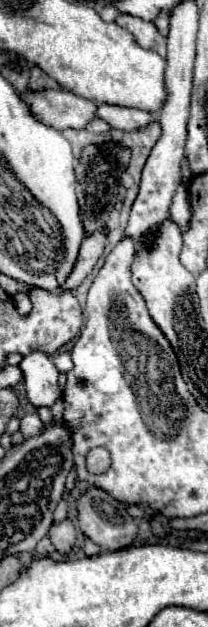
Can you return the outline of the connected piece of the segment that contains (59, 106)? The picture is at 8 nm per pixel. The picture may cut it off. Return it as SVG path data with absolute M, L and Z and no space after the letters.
M43 90L39 94L25 92L23 100L37 114L39 120L47 122L55 130L85 128L97 118L97 102L77 96L69 90Z

